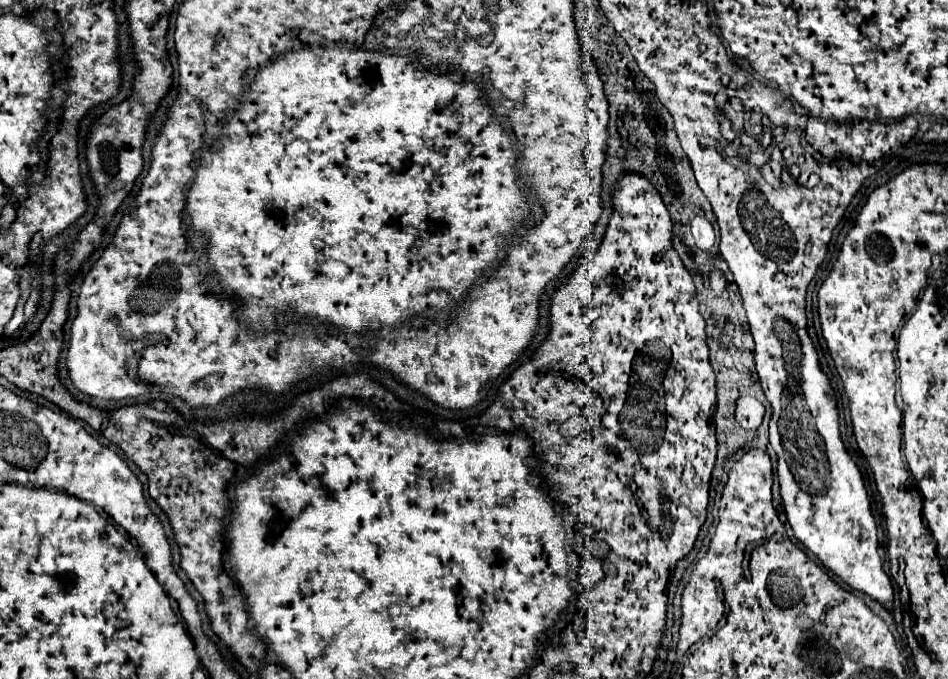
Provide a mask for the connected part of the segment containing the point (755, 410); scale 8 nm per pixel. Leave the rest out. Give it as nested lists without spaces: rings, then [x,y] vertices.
[[[740,396],[736,402],[736,422],[744,430],[758,430],[764,416],[764,406],[752,396]]]

